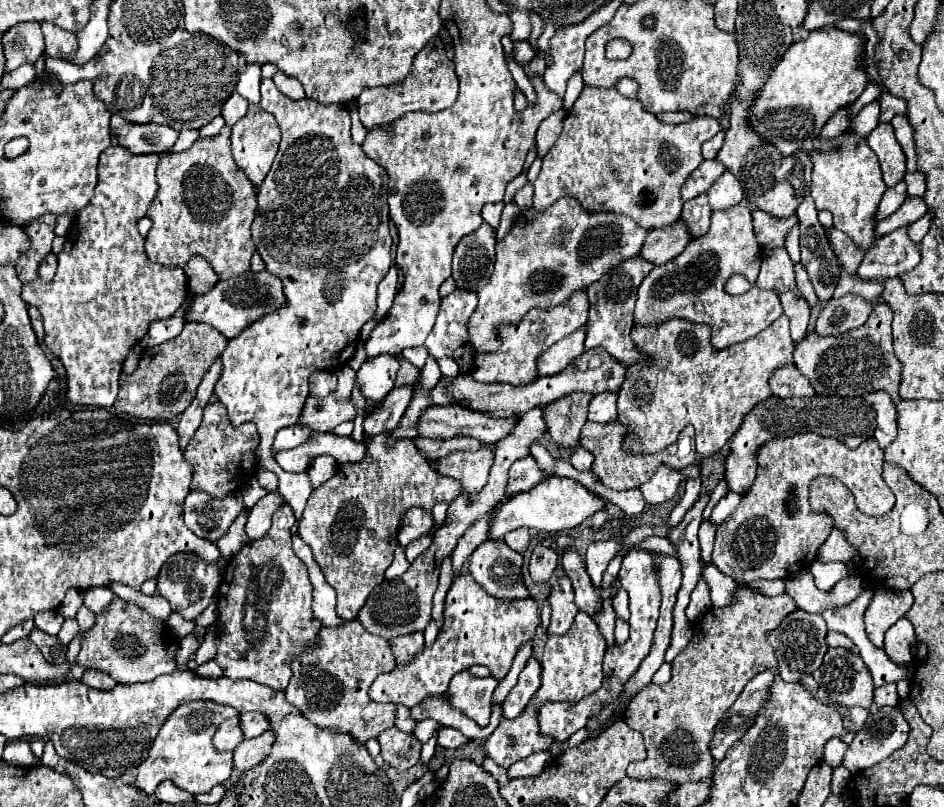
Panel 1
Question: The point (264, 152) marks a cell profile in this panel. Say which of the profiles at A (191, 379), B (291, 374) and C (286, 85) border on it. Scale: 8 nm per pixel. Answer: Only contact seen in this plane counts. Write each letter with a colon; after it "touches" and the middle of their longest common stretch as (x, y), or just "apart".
A: apart
B: touches (279, 139)
C: apart

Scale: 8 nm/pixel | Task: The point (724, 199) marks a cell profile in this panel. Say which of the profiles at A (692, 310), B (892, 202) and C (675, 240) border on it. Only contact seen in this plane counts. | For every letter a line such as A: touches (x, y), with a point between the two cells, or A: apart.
A: touches (729, 207)
B: apart
C: apart

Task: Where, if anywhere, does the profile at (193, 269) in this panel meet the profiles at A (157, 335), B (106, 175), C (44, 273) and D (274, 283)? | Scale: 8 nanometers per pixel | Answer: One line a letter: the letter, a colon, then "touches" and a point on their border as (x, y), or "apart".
A: apart
B: touches (186, 278)
C: apart
D: touches (203, 293)

